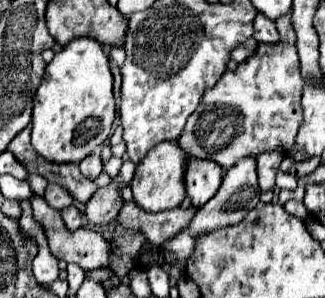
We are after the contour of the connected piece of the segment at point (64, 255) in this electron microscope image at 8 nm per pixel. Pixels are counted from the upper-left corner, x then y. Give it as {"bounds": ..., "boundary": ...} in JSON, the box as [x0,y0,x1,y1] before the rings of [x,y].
{"bounds":[32,196,112,270],"boundary":[[[40,196],[32,198],[32,210],[34,210],[34,218],[38,218],[38,222],[42,222],[42,226],[46,226],[50,250],[52,250],[52,254],[56,258],[60,258],[64,262],[74,262],[74,264],[78,264],[84,270],[94,270],[94,268],[106,268],[108,266],[112,244],[106,238],[102,238],[100,234],[96,234],[92,230],[86,230],[86,228],[78,228],[76,232],[66,230],[60,214],[54,208],[50,208],[46,204],[46,200],[40,198]]]}

